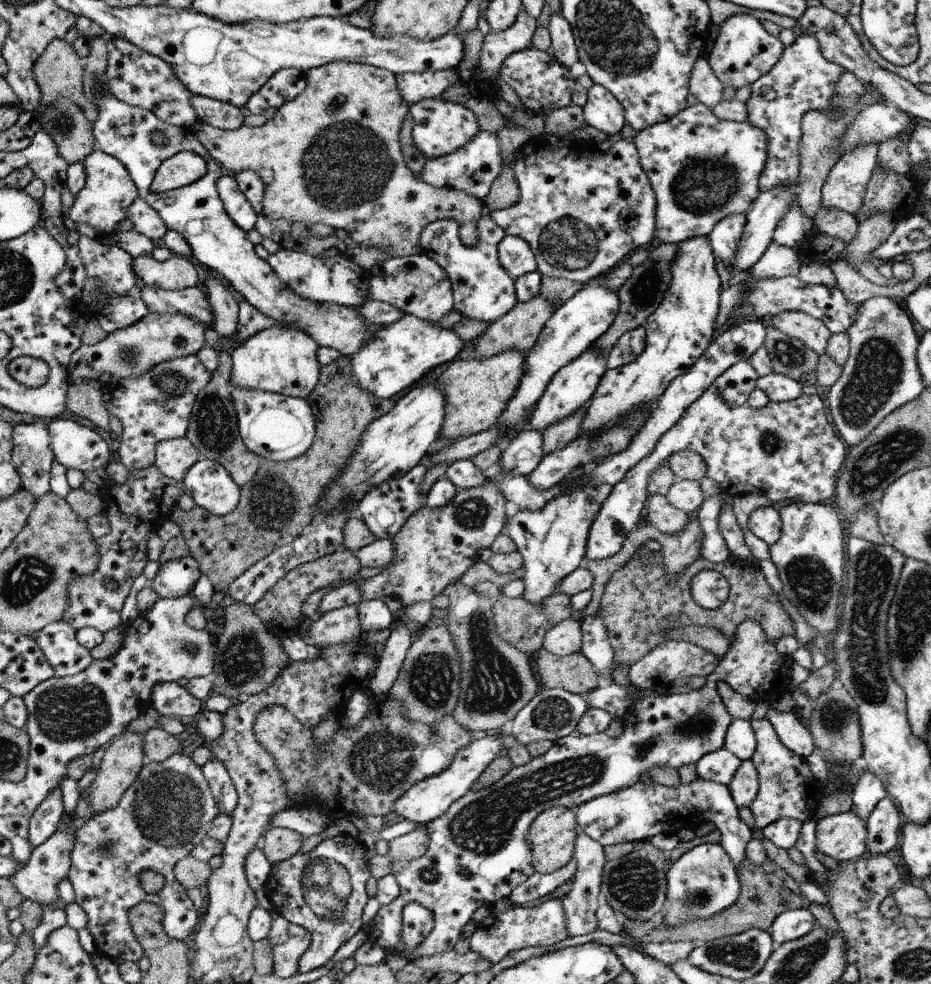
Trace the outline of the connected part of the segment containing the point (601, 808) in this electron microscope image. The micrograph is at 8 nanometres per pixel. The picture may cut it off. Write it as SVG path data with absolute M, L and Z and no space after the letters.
M697 778L689 784L681 783L677 787L655 783L652 780L647 783L636 781L628 788L618 789L581 804L576 820L580 830L603 847L624 842L635 842L638 845L653 836L662 836L662 833L666 836L676 833L680 828L681 819L686 815L702 812L706 820L714 822L721 833L720 844L738 870L739 864L746 860L745 850L748 841L758 834L741 819L738 809L729 788L716 781Z

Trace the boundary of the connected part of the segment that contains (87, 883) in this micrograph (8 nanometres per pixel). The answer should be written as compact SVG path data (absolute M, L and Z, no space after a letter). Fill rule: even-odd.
M176 751L162 762L146 761L136 783L125 792L115 809L90 817L76 830L67 877L75 892L75 902L88 915L87 928L94 939L96 952L117 965L128 961L136 963L145 955L145 949L133 935L129 923L129 911L142 901L159 904L165 912L163 920L166 932L176 940L186 942L198 924L198 910L186 896L186 888L177 880L176 866L193 852L202 839L209 836L210 827L220 812L218 800L214 798L214 792L204 775L204 768L194 763L188 751ZM103 844L110 844L110 849L103 849ZM147 870L158 872L166 878L166 884L158 894L146 894L142 888L139 877Z

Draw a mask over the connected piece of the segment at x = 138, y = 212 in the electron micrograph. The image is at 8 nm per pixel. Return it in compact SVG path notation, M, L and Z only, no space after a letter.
M140 197L131 205L127 218L134 224L134 230L148 236L155 243L160 243L169 229L158 212Z

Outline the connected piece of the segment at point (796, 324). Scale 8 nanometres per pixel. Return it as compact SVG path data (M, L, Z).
M784 311L769 316L766 322L780 332L801 340L819 355L825 354L829 338L833 335L821 320L802 311Z

